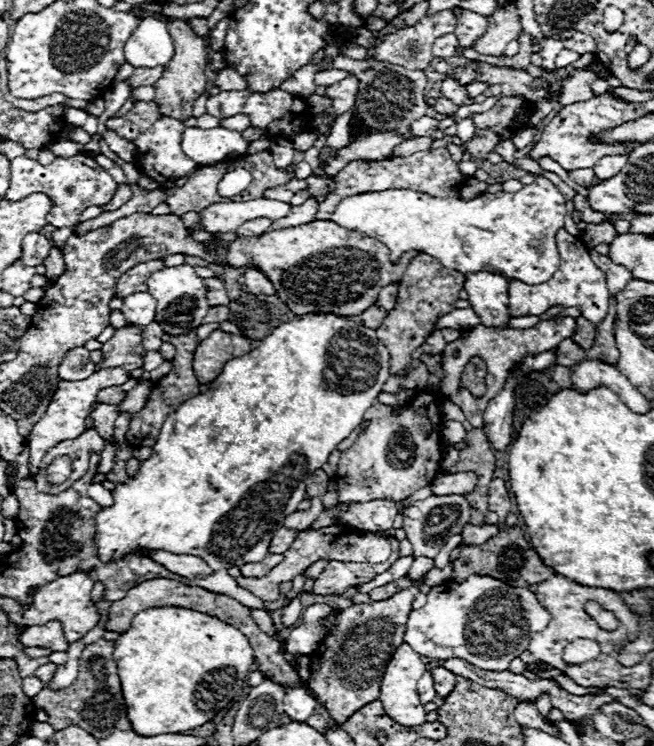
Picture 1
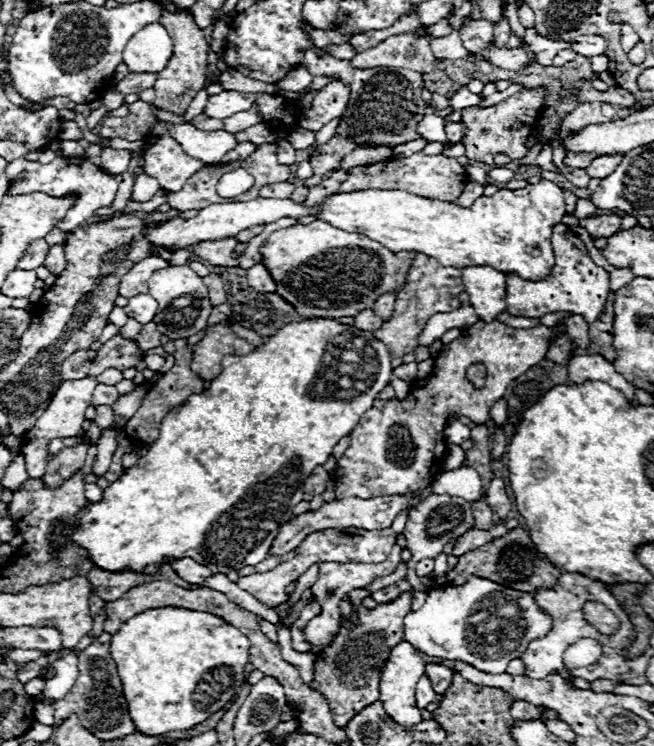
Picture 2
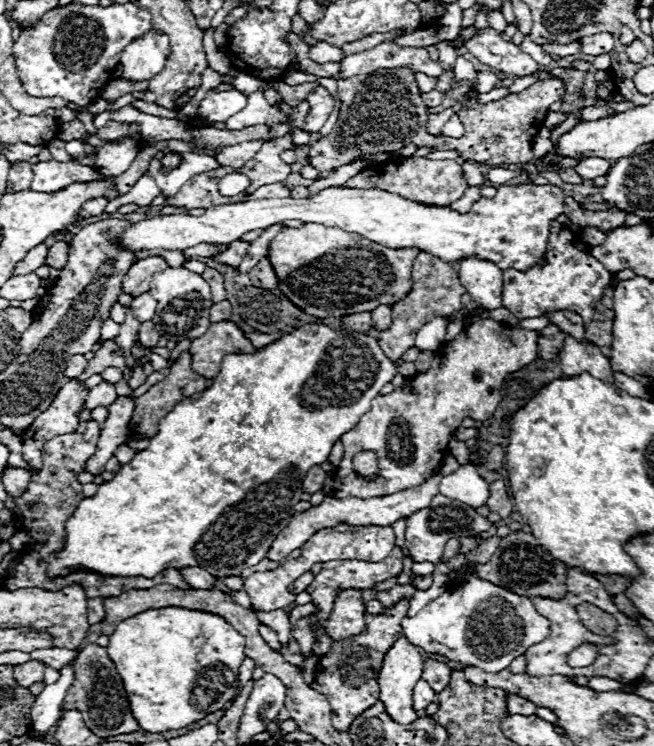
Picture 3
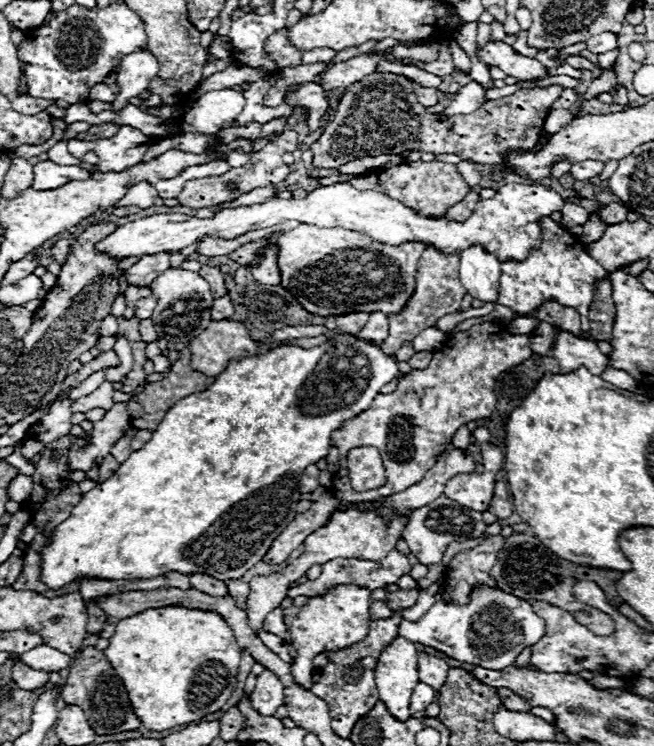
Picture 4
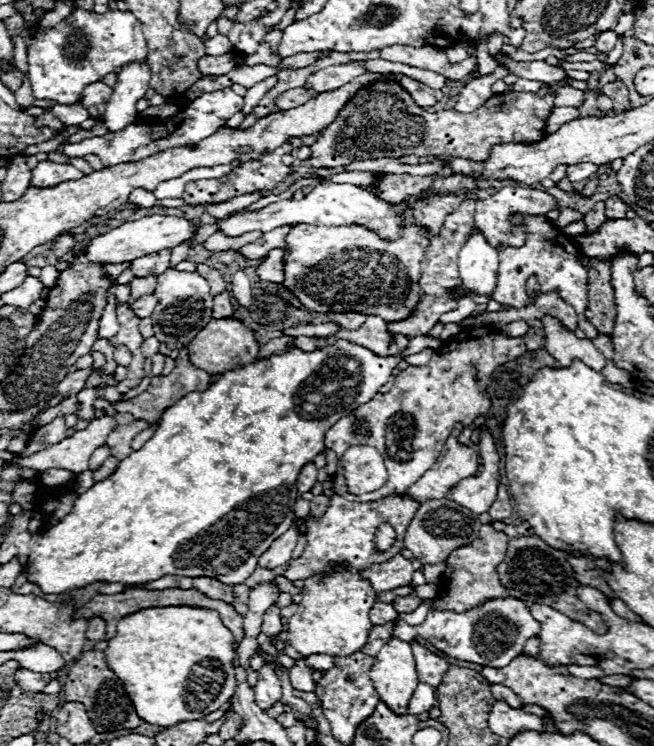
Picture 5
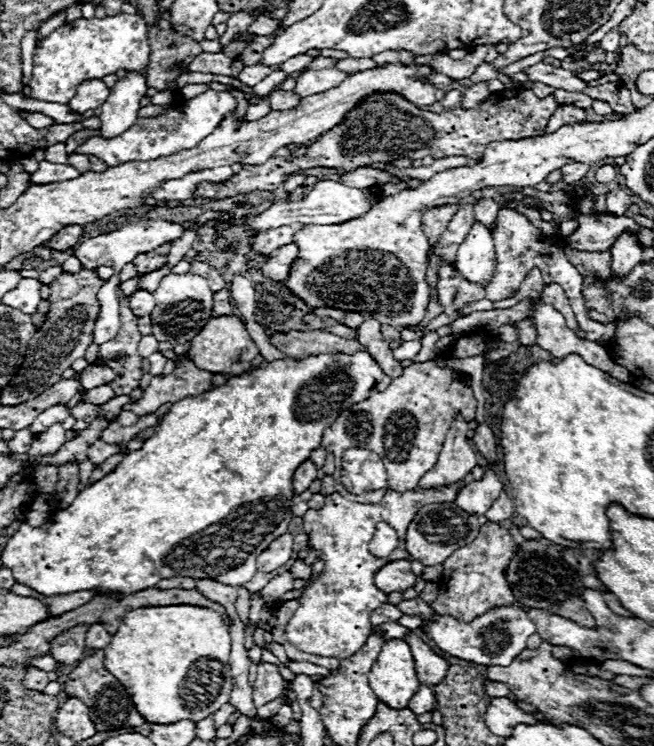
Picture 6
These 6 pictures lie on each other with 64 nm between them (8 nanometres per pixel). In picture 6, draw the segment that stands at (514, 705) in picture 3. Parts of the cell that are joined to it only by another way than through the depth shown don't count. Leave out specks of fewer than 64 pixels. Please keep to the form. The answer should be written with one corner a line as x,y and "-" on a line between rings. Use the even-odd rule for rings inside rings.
486,680
486,682
484,682
484,692
486,692
490,698
492,698
492,696
506,696
506,698
510,698
510,700
514,700
514,702
516,702
514,694
512,694
506,686
502,686
502,682

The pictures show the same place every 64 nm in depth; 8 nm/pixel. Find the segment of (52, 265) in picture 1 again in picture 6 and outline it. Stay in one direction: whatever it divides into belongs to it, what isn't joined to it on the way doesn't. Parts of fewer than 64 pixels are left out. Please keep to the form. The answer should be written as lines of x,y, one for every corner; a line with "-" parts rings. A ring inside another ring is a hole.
72,224
72,226
68,226
68,228
62,228
62,232
54,234
54,236
48,240
48,244
50,244
50,248
54,248
54,250
58,250
58,252
64,252
64,250
72,248
72,246
80,240
82,234
84,234
84,232
82,232
82,226
80,226
80,224

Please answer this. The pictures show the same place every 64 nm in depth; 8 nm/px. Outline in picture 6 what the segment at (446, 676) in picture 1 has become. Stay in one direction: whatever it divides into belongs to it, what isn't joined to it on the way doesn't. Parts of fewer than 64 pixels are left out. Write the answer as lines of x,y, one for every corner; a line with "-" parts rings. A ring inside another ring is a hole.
408,632
406,634
406,642
410,644
412,648
412,656
416,660
416,672
418,672
418,680
422,680
422,684
438,684
438,680
442,680
446,668
448,668
448,662
434,654
434,650
422,640
418,638
416,632

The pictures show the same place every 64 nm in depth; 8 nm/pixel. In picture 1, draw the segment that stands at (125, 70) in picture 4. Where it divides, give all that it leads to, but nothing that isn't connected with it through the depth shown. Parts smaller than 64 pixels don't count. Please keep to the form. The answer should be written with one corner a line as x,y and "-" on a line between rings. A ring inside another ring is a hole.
146,18
126,42
124,56
134,68
166,66
174,56
174,44
166,24
158,18

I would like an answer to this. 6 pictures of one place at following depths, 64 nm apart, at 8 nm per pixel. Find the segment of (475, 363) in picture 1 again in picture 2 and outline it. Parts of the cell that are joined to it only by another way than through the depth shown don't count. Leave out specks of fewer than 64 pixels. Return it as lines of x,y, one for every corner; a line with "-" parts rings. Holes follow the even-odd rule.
472,364
468,368
468,380
474,384
474,386
482,386
484,384
484,376
486,376
486,368
482,364

